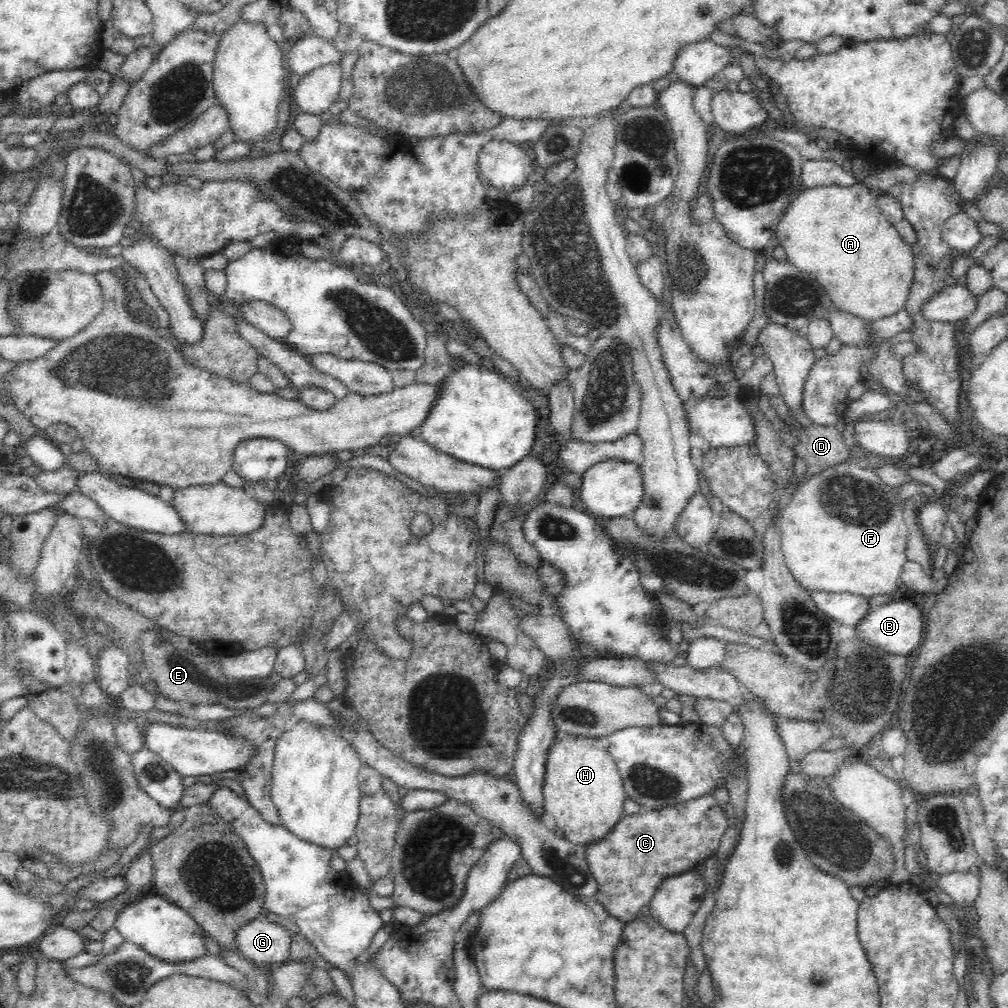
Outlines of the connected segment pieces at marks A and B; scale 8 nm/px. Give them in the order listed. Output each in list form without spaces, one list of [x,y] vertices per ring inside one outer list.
[[[858,181],[848,187],[802,188],[774,224],[774,244],[784,247],[787,261],[814,276],[836,310],[870,322],[887,318],[905,308],[915,272],[912,246],[904,243],[894,225],[886,220],[876,199],[870,189]]]
[[[910,600],[878,604],[873,602],[868,614],[854,626],[854,639],[866,641],[874,647],[882,648],[888,654],[908,654],[922,640],[922,610],[914,606]]]

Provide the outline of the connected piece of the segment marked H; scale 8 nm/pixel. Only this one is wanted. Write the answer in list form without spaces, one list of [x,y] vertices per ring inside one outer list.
[[[580,735],[554,741],[547,755],[544,777],[544,811],[554,817],[556,829],[560,828],[565,834],[564,837],[574,844],[590,844],[604,838],[606,832],[610,832],[610,828],[614,828],[614,824],[624,815],[623,805],[627,794],[615,761],[608,748],[597,748],[590,737]]]

